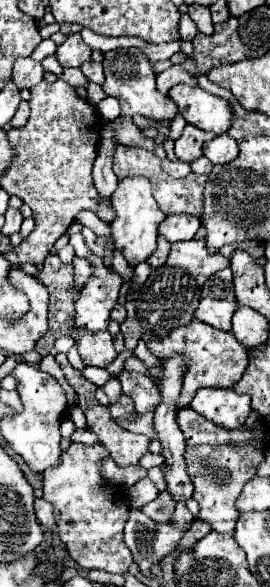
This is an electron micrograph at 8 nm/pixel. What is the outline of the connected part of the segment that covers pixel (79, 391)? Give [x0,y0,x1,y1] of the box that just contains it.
[56,353,150,467]

